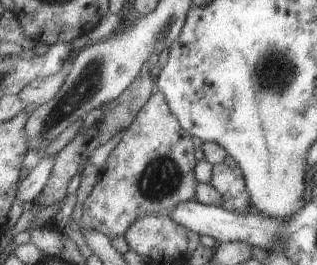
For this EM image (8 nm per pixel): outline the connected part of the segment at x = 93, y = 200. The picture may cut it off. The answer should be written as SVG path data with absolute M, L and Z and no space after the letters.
M154 90L122 138L107 154L101 173L83 206L91 218L91 228L107 237L123 236L126 229L143 216L174 208L194 196L194 144L171 113L163 94Z

